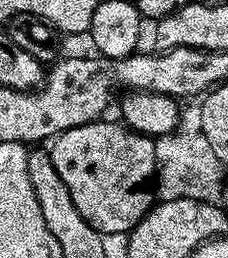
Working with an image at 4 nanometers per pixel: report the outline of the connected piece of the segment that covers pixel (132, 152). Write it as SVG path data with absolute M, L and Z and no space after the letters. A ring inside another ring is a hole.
M97 119L68 129L51 142L50 152L58 175L62 175L62 183L66 183L70 191L70 199L74 199L74 207L82 211L82 219L86 219L86 223L90 223L90 227L97 229L101 235L127 235L154 204L154 193L151 188L148 190L148 184L151 186L156 176L155 140L143 133L133 133L123 123L115 125L108 120Z

